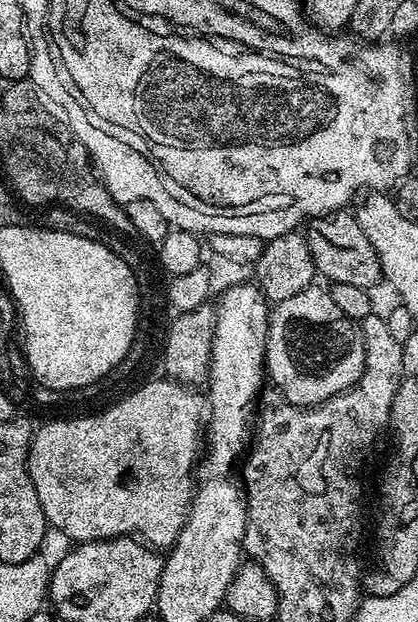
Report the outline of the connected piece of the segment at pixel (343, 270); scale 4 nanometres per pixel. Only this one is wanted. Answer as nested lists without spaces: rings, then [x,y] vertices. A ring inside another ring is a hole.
[[[342,209],[332,215],[318,215],[308,220],[308,227],[304,237],[322,280],[325,278],[330,284],[359,285],[366,289],[373,289],[377,282],[382,282],[381,262],[371,241],[367,241],[367,233],[363,233],[356,214]]]

